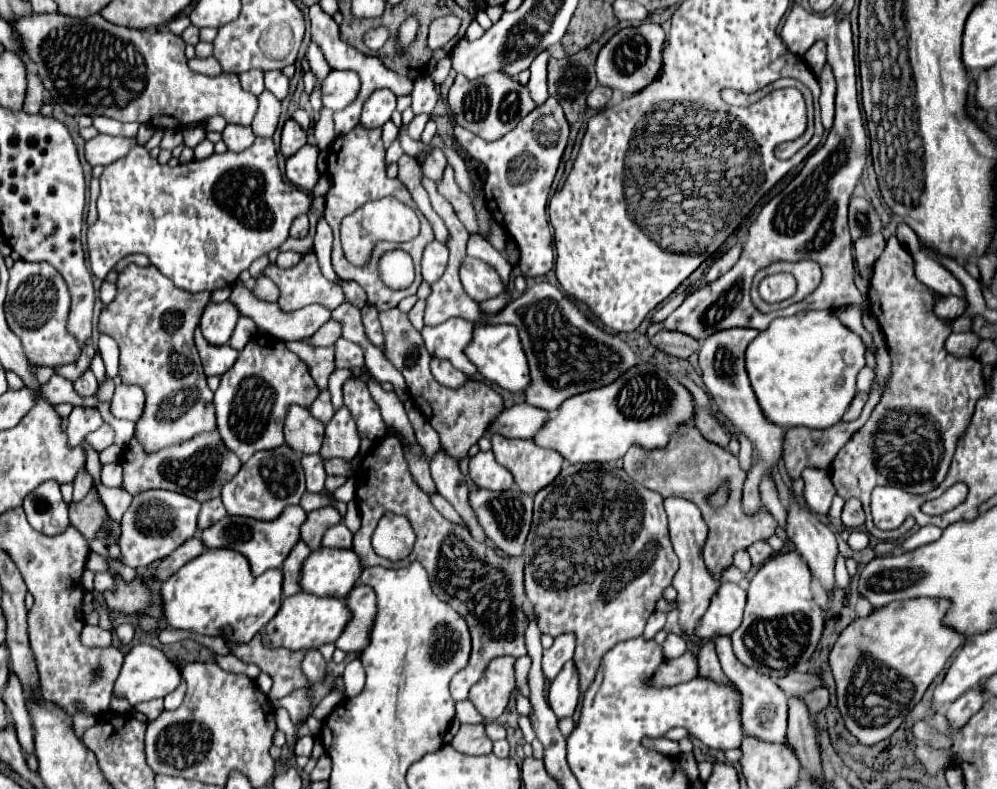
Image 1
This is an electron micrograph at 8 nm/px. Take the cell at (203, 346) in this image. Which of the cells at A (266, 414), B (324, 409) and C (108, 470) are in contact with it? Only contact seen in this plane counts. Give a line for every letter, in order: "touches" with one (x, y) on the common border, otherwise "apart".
A: touches (230, 366)
B: apart
C: apart

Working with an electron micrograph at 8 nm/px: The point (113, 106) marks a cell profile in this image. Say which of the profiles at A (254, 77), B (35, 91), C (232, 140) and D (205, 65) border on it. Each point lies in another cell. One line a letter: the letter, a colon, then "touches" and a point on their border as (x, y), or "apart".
A: touches (245, 89)
B: touches (40, 80)
C: touches (239, 124)
D: touches (202, 73)

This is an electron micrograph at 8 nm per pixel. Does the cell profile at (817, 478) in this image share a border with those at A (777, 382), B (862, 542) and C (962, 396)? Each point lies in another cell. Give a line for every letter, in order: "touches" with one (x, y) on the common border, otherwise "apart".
A: apart
B: apart
C: touches (832, 482)

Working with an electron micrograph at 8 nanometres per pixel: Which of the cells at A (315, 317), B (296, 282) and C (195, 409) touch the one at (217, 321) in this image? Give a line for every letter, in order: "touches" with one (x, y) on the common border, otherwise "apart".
A: touches (235, 306)
B: apart
C: touches (202, 312)

